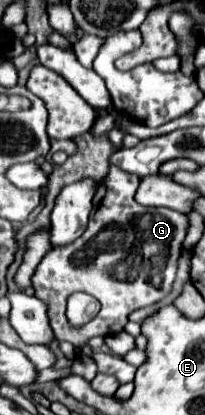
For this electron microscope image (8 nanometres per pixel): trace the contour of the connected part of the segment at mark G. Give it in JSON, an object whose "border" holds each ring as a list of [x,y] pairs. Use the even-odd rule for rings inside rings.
{"border":[[[110,165],[107,176],[97,186],[97,192],[93,198],[93,214],[89,216],[87,230],[81,234],[81,238],[77,238],[77,242],[63,246],[63,248],[49,250],[39,262],[39,266],[35,268],[35,274],[31,278],[35,296],[49,306],[49,320],[51,320],[51,328],[57,340],[67,340],[75,346],[81,346],[87,342],[87,338],[93,338],[93,336],[119,334],[129,322],[131,312],[157,304],[171,292],[171,286],[175,282],[177,262],[181,256],[181,242],[185,240],[185,234],[189,228],[189,218],[169,208],[147,208],[147,206],[137,204],[135,190],[138,186],[139,177],[137,175],[129,174],[117,166]],[[73,292],[91,294],[101,304],[97,318],[93,318],[89,324],[85,324],[79,330],[71,328],[65,318],[65,304]]]}

